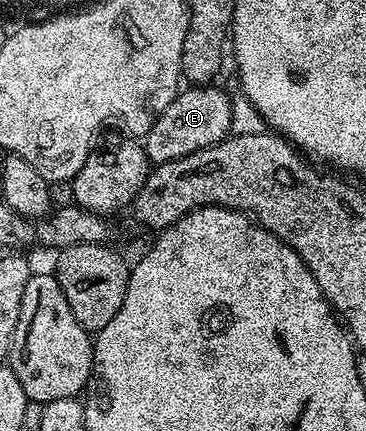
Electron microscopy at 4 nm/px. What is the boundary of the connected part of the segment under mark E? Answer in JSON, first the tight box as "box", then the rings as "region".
{"box":[143,86,232,165],"region":[[[189,86],[178,91],[177,97],[159,114],[155,126],[143,137],[143,147],[149,156],[150,165],[171,162],[175,158],[187,158],[195,150],[215,146],[230,135],[232,126],[232,99],[218,86]]]}

